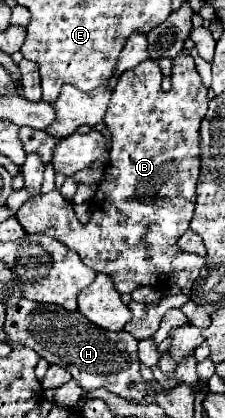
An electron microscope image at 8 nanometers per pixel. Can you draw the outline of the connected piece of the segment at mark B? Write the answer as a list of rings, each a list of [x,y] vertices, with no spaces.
[[[180,53],[174,59],[170,91],[160,89],[160,79],[160,67],[152,59],[142,63],[142,75],[136,75],[136,67],[128,69],[126,75],[120,75],[120,83],[112,93],[112,101],[104,117],[104,123],[112,133],[110,163],[104,169],[104,177],[94,195],[94,213],[86,225],[80,223],[73,204],[66,201],[59,190],[28,199],[16,213],[26,233],[50,235],[74,249],[90,269],[112,275],[120,293],[132,293],[142,285],[154,289],[166,289],[172,285],[192,289],[200,269],[206,264],[205,258],[200,255],[178,251],[176,239],[186,231],[196,203],[196,183],[200,175],[200,123],[208,111],[208,89],[202,85],[194,59],[188,53]]]

